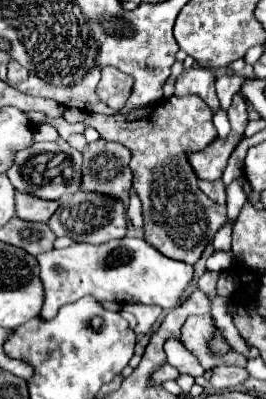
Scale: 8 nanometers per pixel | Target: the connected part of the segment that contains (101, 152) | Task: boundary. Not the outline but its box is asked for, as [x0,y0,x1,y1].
[79,138,131,204]

